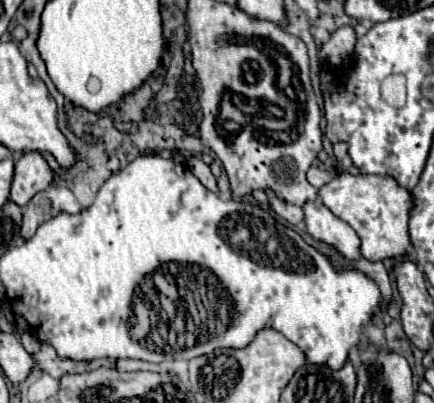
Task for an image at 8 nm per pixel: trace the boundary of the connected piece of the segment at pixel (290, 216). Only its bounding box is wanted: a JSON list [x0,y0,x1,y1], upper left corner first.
[267,191,305,225]

